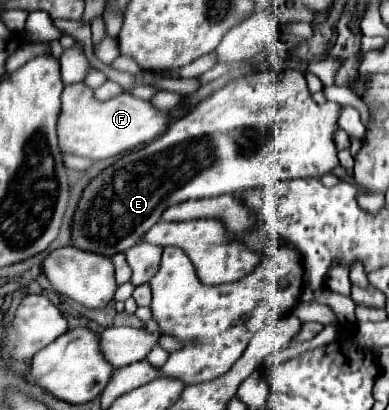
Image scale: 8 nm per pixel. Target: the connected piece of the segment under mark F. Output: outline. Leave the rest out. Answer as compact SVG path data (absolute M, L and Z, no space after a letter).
M83 82L65 86L61 94L61 116L57 124L59 148L63 152L85 156L91 160L103 160L127 152L139 144L147 144L153 138L161 136L169 122L173 120L171 112L157 110L151 100L135 98L129 92L123 92L111 100L99 102L93 98L93 90Z

